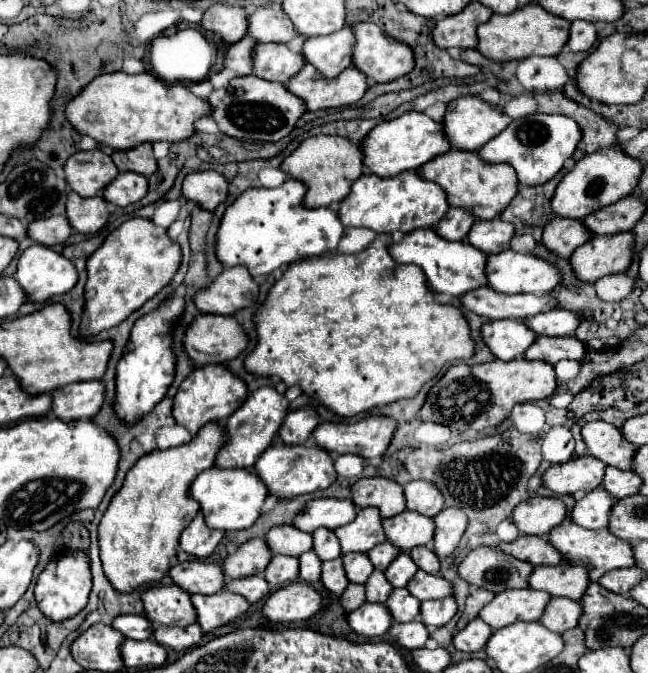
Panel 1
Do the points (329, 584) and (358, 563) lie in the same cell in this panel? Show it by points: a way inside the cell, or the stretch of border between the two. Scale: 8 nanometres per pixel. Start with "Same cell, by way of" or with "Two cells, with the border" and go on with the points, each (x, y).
Two cells, with the border (341, 557), (343, 569), (345, 570), (346, 578), (348, 578), (349, 583)

